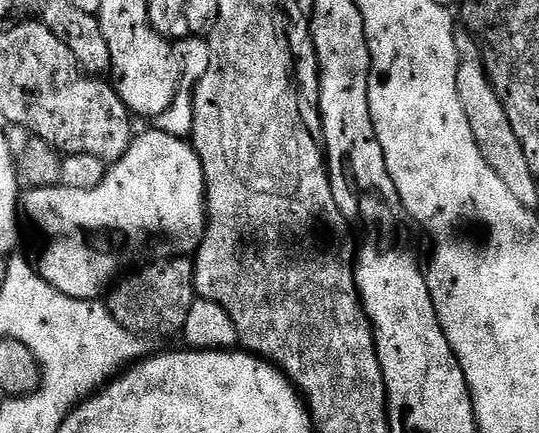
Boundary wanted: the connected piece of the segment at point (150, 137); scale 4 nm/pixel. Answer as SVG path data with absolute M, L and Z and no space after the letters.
M157 127L151 129L151 133L139 132L131 140L128 151L107 168L96 187L25 190L20 209L46 236L40 272L49 285L56 287L56 291L81 301L101 298L115 278L135 264L134 252L144 248L153 237L163 237L174 251L181 250L178 249L181 245L190 249L186 251L197 250L206 233L206 184L202 164L189 140L168 135Z

